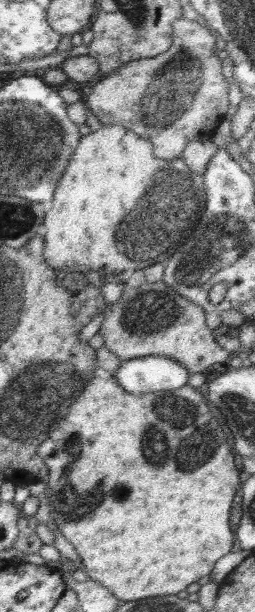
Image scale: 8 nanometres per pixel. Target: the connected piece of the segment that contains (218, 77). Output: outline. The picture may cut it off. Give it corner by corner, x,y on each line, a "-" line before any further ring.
181,17
180,19
172,22
172,45
167,52
154,56
150,59
131,60
127,64
123,64
116,68
113,72
109,73
103,80
97,81
92,88
86,89
84,92
84,103
88,110
97,116
103,126
121,126
121,128
129,129
133,134
137,134
139,138
147,140
153,147
153,154
159,160
181,160
183,158
183,150
189,142
193,140
209,140
213,136
214,128
217,126
223,116
227,114
229,108
229,83
221,73
221,59
215,54
215,36
213,31
207,26
202,26
197,21
191,21

